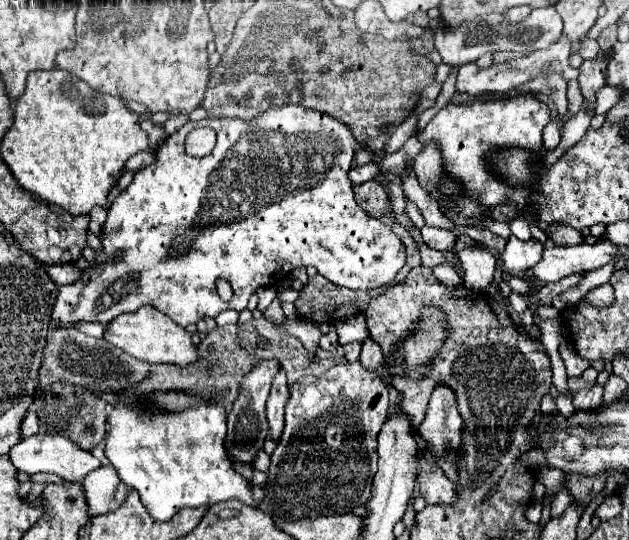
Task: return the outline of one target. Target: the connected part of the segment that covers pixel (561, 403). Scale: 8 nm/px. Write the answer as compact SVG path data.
M559 396L557 398L557 408L559 408L559 412L565 416L565 418L569 418L569 416L573 416L575 414L575 408L573 408L573 398L571 396Z

